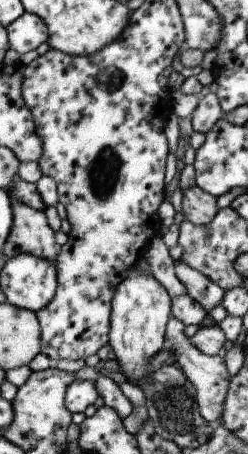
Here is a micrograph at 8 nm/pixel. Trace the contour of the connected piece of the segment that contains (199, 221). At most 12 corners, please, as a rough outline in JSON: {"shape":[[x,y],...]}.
{"shape":[[193,186],[183,192],[183,219],[196,226],[218,212],[216,197]]}

